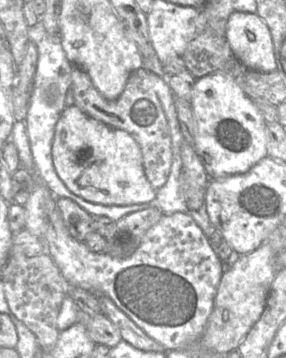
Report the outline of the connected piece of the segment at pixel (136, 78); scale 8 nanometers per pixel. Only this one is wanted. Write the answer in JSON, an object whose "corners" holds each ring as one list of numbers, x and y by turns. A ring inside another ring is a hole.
{"corners":[[73,65,71,71,71,90,74,104,86,115,113,128,128,132,140,146,143,156,144,173,153,188,158,189,168,179,172,165,172,137,161,102,152,85,150,72,141,67,129,76,126,86,115,100,102,96,94,86,88,73]]}

